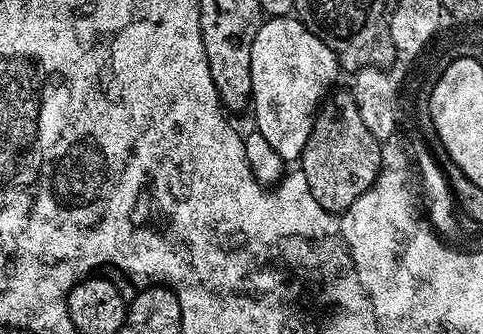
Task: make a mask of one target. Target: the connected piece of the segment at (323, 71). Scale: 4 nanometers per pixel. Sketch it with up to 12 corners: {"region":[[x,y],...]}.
{"region":[[295,16],[250,48],[255,133],[285,164],[337,85],[337,51]]}

